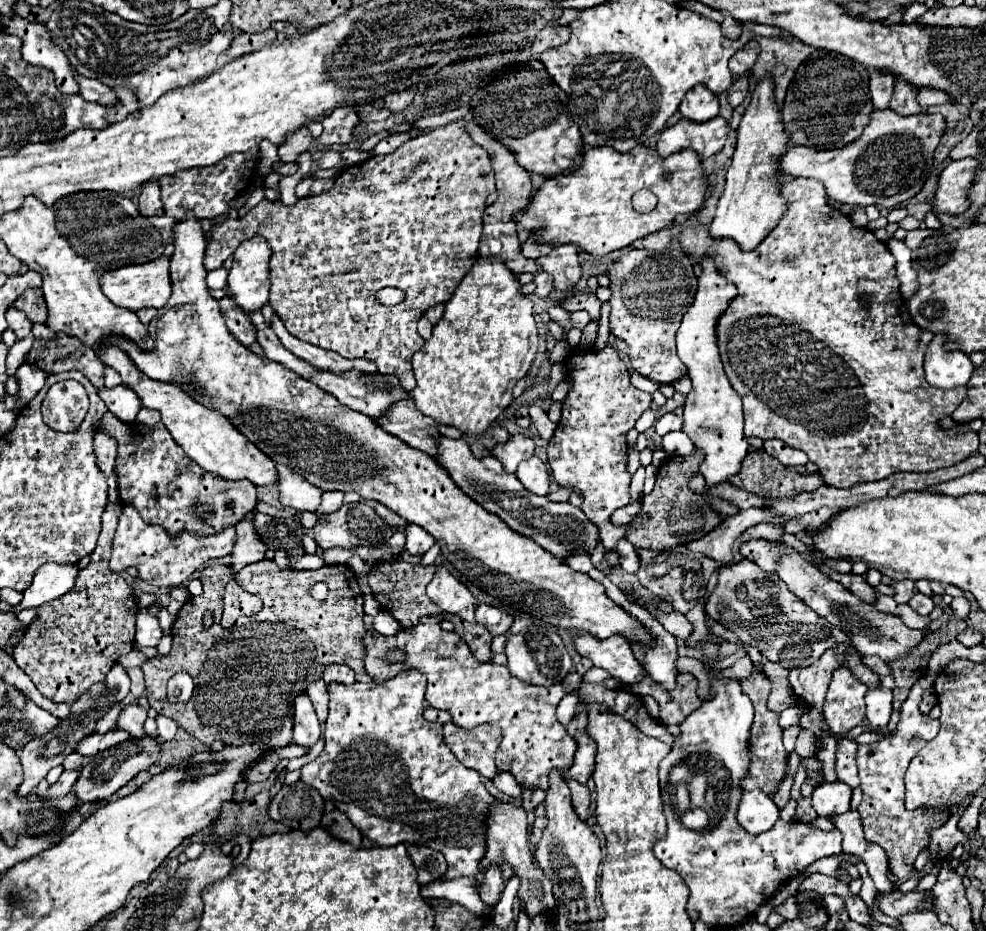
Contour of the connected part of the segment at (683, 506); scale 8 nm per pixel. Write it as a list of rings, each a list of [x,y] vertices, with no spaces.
[[[693,450],[689,456],[669,456],[657,474],[657,482],[651,494],[645,494],[641,498],[641,510],[639,516],[649,516],[647,522],[633,522],[627,532],[627,540],[633,542],[635,548],[649,548],[649,550],[667,550],[675,548],[679,544],[687,544],[693,540],[703,538],[707,532],[711,532],[715,526],[719,526],[725,518],[715,512],[709,502],[701,496],[695,494],[689,488],[691,476],[699,474],[699,466],[703,462],[703,452]]]

